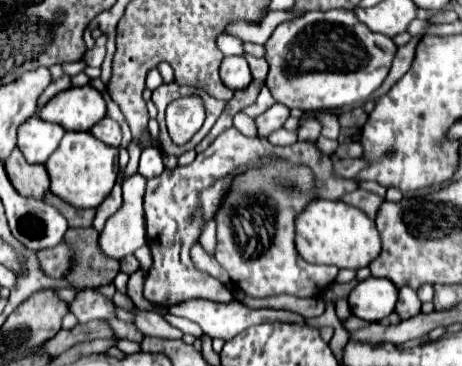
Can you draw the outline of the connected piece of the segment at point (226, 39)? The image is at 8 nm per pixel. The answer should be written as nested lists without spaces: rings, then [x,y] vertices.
[[[218,35],[218,49],[228,57],[228,55],[242,55],[244,49],[242,49],[242,41],[232,37],[232,35]]]

